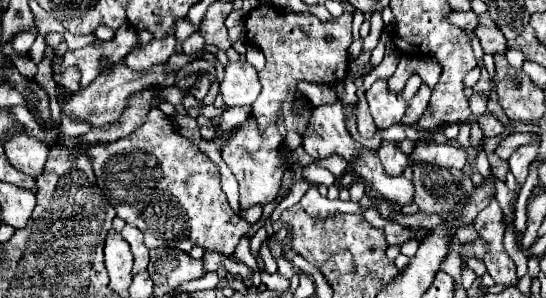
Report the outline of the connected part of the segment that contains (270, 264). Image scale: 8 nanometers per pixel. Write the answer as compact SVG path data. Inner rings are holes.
M264 241L259 250L261 257L264 261L265 271L269 274L276 273L278 267L276 266L276 260L268 250L267 241Z

